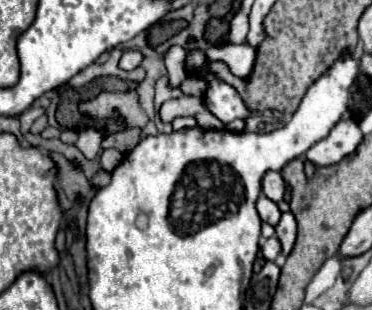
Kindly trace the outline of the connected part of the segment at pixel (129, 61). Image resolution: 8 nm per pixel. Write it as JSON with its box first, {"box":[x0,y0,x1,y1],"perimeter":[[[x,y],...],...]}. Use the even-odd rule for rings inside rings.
{"box":[119,50,143,70],"perimeter":[[[127,50],[127,52],[123,52],[123,56],[121,56],[121,60],[119,60],[119,68],[121,68],[121,70],[133,70],[133,68],[139,66],[141,58],[143,58],[141,52],[137,52],[137,50]]]}

